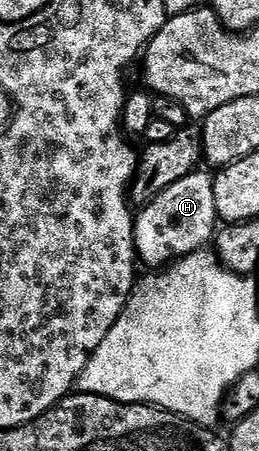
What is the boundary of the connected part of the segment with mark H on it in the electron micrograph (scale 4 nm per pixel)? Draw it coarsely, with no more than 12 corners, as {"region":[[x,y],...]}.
{"region":[[194,170],[136,213],[136,259],[161,270],[218,228],[213,176]]}

